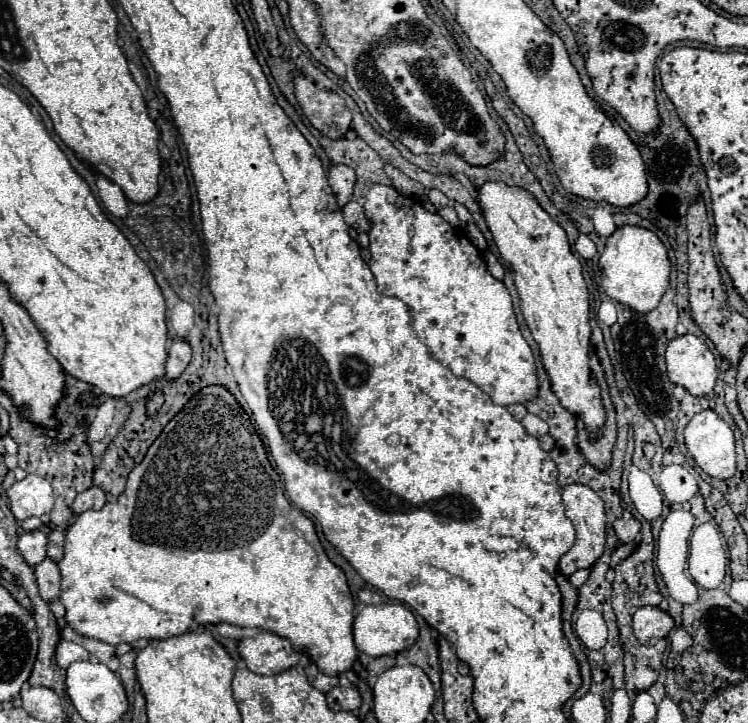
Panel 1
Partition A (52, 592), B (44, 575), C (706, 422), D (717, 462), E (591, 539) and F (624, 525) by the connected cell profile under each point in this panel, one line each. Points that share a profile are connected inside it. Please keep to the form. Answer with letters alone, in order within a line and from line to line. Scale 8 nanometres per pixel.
A B
C D
E
F

